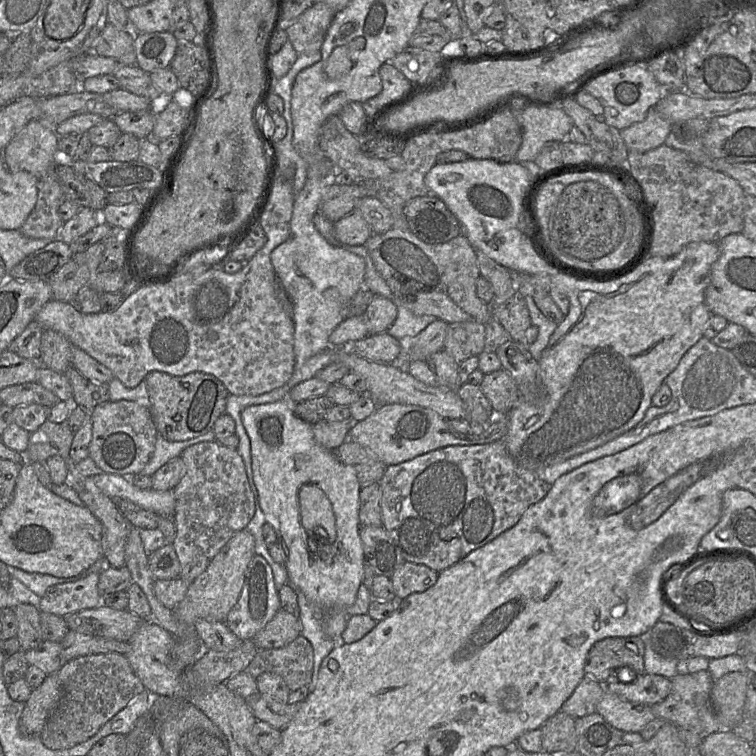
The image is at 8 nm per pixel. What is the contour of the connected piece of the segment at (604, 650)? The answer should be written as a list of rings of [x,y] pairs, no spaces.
[[[641,636],[604,638],[590,649],[585,672],[602,684],[647,674],[645,648],[645,638]]]

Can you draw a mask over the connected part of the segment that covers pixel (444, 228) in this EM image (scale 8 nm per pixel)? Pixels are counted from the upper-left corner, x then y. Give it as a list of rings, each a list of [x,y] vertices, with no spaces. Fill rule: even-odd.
[[[432,193],[409,200],[404,214],[412,233],[425,243],[445,243],[462,234],[457,218]]]

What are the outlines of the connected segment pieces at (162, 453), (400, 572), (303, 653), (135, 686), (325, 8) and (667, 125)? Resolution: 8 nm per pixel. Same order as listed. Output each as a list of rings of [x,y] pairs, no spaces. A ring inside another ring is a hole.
[[[213,430],[198,437],[177,442],[168,441],[160,433],[157,433],[154,451],[148,463],[141,470],[140,473],[146,476],[153,475],[158,469],[160,469],[170,460],[180,456],[183,450],[186,449],[187,447],[201,442],[213,441],[215,440],[215,438],[216,434]]]
[[[405,561],[390,577],[397,600],[412,593],[423,592],[433,586],[439,573],[424,565]]]
[[[299,635],[289,644],[270,649],[259,649],[247,668],[257,679],[262,673],[270,672],[283,678],[290,691],[310,683],[314,667],[312,644]]]
[[[117,652],[74,658],[63,664],[57,673],[61,698],[40,734],[42,743],[51,750],[69,749],[86,741],[145,690],[126,656]]]
[[[314,3],[295,21],[285,24],[288,40],[297,54],[320,50],[335,12],[325,3]]]
[[[653,106],[644,121],[619,131],[629,150],[646,152],[664,145],[671,127],[672,123],[661,117],[661,113]]]

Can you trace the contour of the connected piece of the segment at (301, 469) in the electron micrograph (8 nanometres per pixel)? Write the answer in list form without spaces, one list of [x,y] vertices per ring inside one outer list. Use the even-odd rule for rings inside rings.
[[[288,394],[287,399],[273,403],[262,403],[246,407],[242,412],[242,421],[250,438],[252,471],[255,486],[259,493],[261,509],[266,522],[270,523],[277,540],[285,553],[285,566],[288,584],[297,587],[323,613],[324,631],[333,640],[341,642],[348,616],[344,609],[351,606],[357,596],[359,586],[364,580],[365,557],[360,538],[359,497],[362,484],[355,469],[342,463],[333,451],[320,446],[313,435],[312,424],[307,423],[294,412],[294,404]],[[303,484],[317,484],[328,496],[336,518],[336,542],[323,536],[317,536],[303,528],[298,503],[299,489]]]

